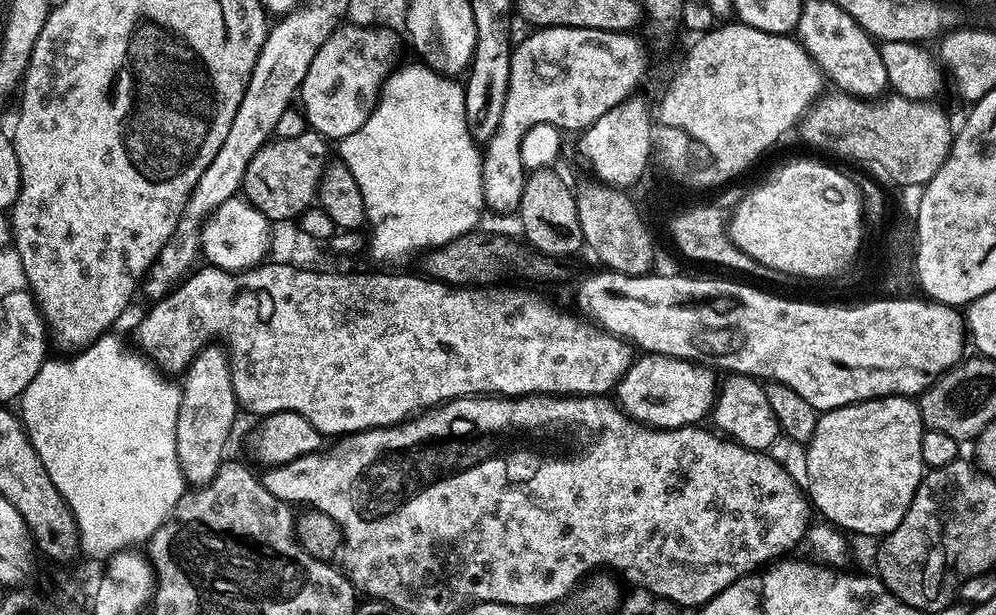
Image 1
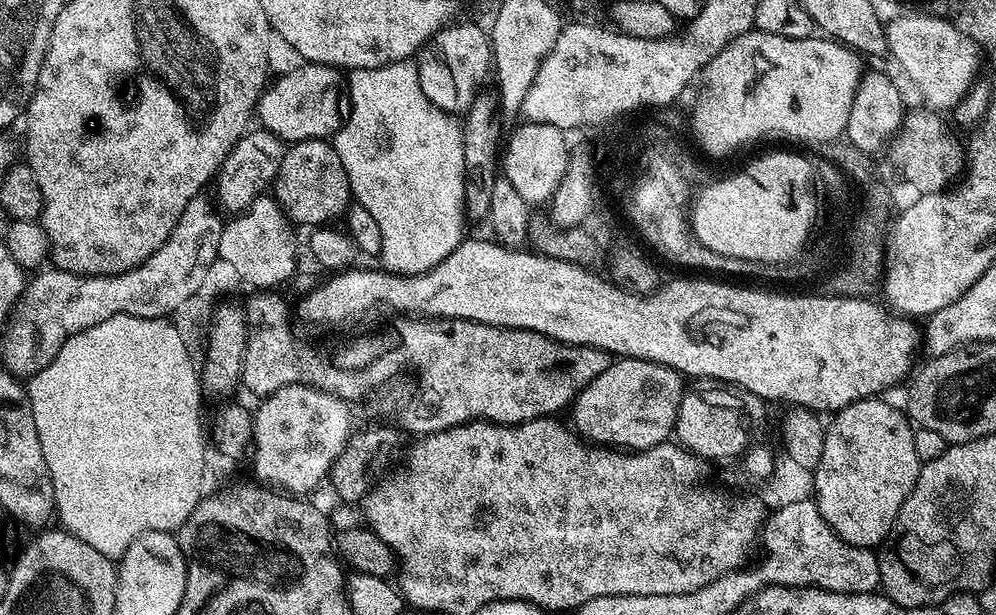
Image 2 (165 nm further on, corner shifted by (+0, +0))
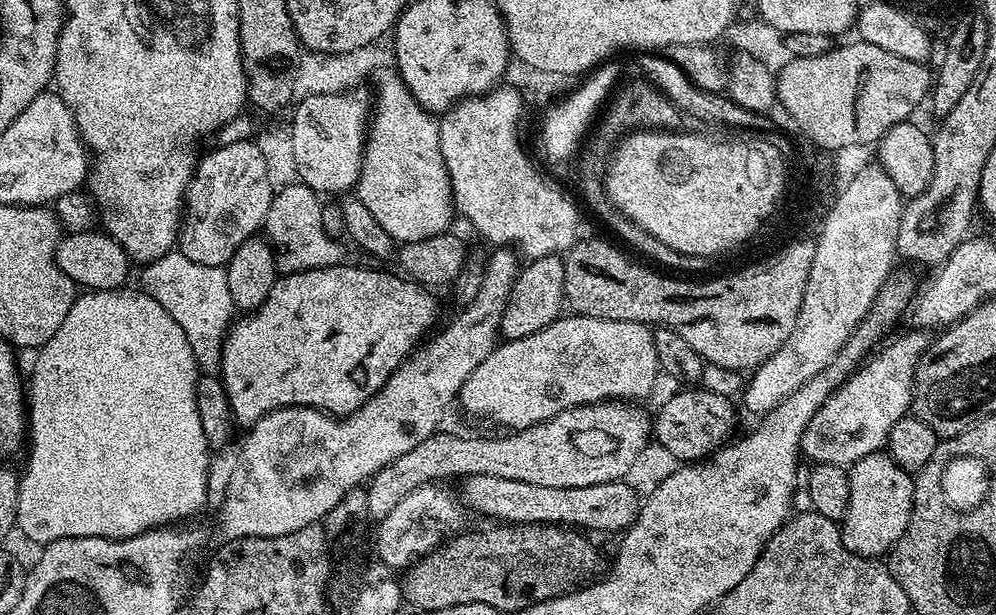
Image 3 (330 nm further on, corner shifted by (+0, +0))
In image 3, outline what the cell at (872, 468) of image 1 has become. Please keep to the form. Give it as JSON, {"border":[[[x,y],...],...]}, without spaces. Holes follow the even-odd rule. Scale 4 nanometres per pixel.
{"border":[[[881,450],[851,465],[848,472],[849,504],[839,521],[840,534],[846,550],[852,555],[874,559],[887,557],[902,538],[912,513],[913,473],[893,462]]]}

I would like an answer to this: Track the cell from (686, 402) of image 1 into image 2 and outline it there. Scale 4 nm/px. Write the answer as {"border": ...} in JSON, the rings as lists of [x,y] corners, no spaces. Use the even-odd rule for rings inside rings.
{"border":[[[620,358],[602,370],[602,374],[598,374],[598,378],[572,401],[571,427],[585,441],[596,446],[607,446],[612,450],[653,448],[673,435],[678,406],[685,391],[685,377],[665,364]]]}

